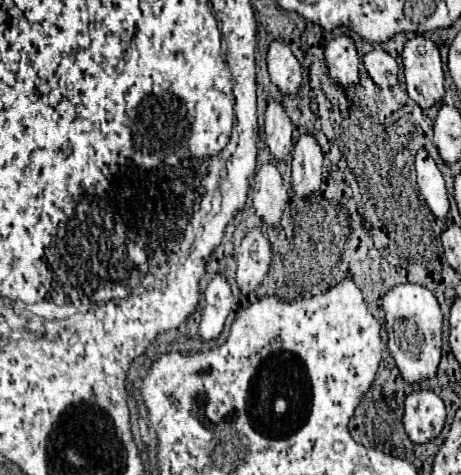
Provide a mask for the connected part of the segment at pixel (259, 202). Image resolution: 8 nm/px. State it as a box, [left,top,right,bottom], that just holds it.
[252,164,288,228]

